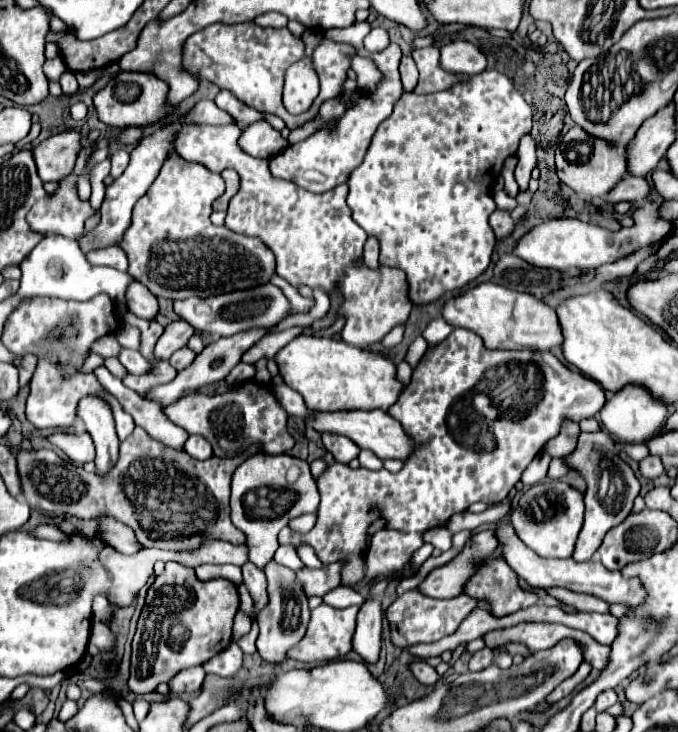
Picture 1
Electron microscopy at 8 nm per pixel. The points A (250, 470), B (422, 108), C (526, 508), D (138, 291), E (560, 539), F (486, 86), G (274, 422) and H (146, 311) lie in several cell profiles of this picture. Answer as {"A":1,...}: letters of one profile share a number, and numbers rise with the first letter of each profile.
{"A":1,"B":2,"C":3,"D":4,"E":3,"F":2,"G":5,"H":4}

